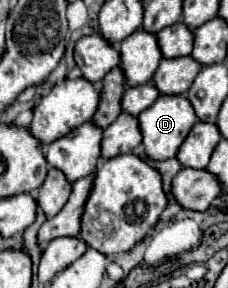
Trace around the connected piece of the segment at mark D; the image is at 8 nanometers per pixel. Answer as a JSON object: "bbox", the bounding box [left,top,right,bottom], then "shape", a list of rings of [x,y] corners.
{"bbox":[139,95,197,161],"shape":[[[159,95],[157,101],[153,103],[153,107],[145,109],[139,117],[139,131],[143,135],[143,147],[145,147],[145,155],[153,161],[165,161],[177,155],[179,145],[183,143],[185,135],[191,131],[191,127],[197,123],[197,117],[193,115],[193,107],[189,103],[187,97],[183,95]]]}

